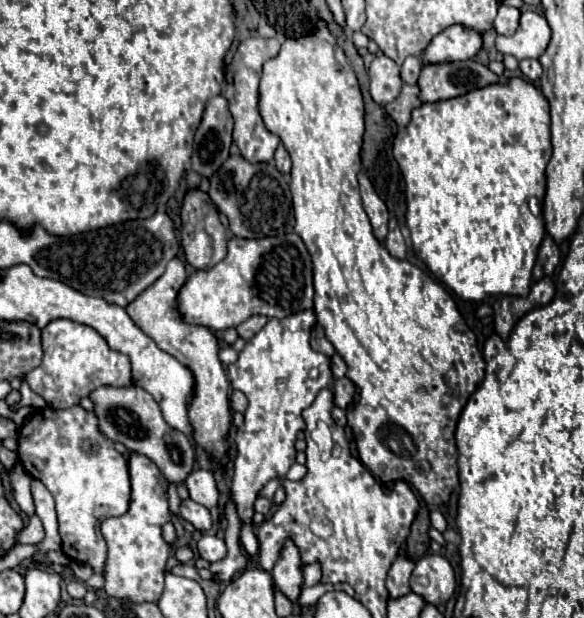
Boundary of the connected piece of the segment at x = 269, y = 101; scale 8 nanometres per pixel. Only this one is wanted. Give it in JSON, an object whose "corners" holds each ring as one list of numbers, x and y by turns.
{"corners":[[318,19,316,27,310,33,306,33,298,39,286,39,280,47,280,53,276,57,272,57,270,61,266,61,266,65,262,69,262,79,260,79,258,109,260,109,260,115,262,115,266,129,280,137,282,145,286,147,286,151,290,153,290,159,292,159,290,191,292,191,292,205,294,205,294,217,296,217,294,231,304,239,304,243,310,251,310,257,312,257,314,291,316,291,314,293,316,319,324,327,326,337,332,341,336,353,346,361,346,365,348,365,346,377,350,377,354,381,354,385,358,387,358,397,356,397,354,405,348,409,348,423,352,421,350,427,354,431,358,457,370,469,370,473,374,473,374,477,378,477,384,485,388,485,390,481,406,481,428,505,444,505,444,503,448,503,452,491,458,489,458,485,460,485,460,481,458,481,458,449,456,449,456,441,454,441,458,415,460,415,462,407,466,405,468,397,476,391,476,387,484,379,484,359,476,347,476,335,470,331,470,327,462,319,452,295,440,283,436,283,432,277,428,277,422,269,418,269,416,265,410,265,408,261,394,259,372,235,372,227,370,227,368,215,364,213,360,189,358,189,358,171,362,169,360,149,362,149,362,137,364,137,362,93,360,93,356,75,352,71,348,57,344,55,338,41,334,41,334,35,330,33,328,23,324,19]]}

